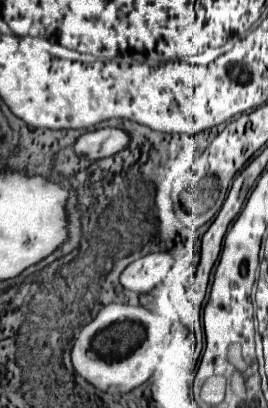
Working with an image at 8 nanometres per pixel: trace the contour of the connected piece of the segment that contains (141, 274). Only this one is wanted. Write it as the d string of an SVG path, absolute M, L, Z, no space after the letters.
M148 254L132 262L120 276L126 290L146 294L162 282L162 254Z

